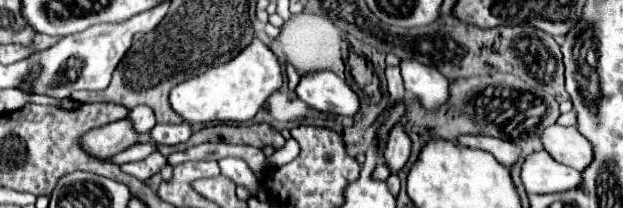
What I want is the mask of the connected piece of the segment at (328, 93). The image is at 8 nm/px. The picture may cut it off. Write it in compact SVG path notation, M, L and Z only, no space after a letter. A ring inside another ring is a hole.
M318 71L300 79L298 97L316 111L342 117L356 117L360 111L358 95L332 71Z

